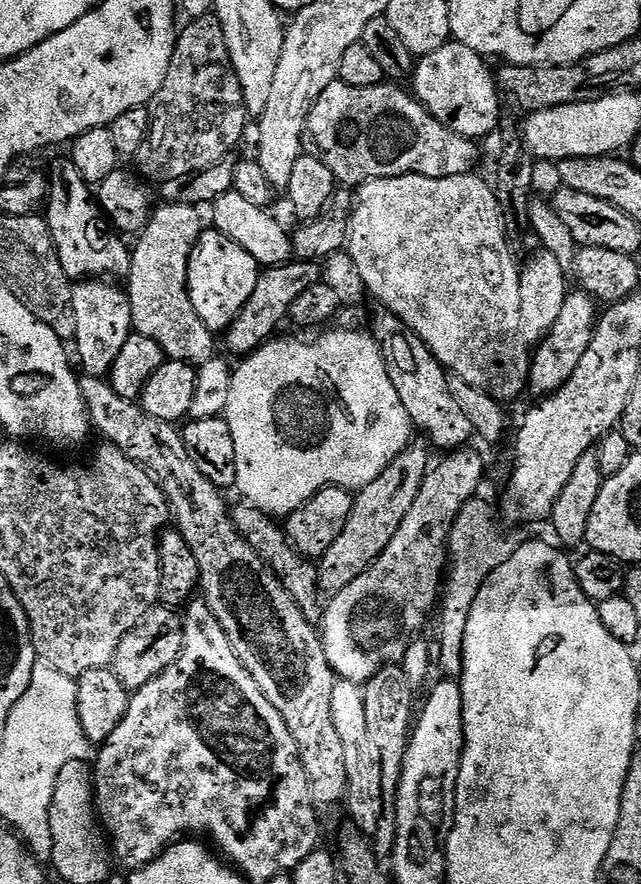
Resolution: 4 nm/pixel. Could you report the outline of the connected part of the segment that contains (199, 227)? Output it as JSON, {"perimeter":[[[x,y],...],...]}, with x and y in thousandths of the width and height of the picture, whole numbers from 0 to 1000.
{"perimeter":[[[292,229],[281,231],[256,231],[250,236],[232,243],[231,252],[217,264],[212,281],[204,282],[206,304],[197,314],[197,329],[203,351],[206,352],[206,369],[215,378],[228,378],[228,382],[240,382],[256,396],[256,402],[265,407],[282,407],[292,412],[315,413],[339,402],[339,381],[309,360],[309,351],[303,351],[303,342],[296,342],[293,331],[293,302],[296,287],[309,274],[309,269],[321,261],[321,244],[310,234]]]}

